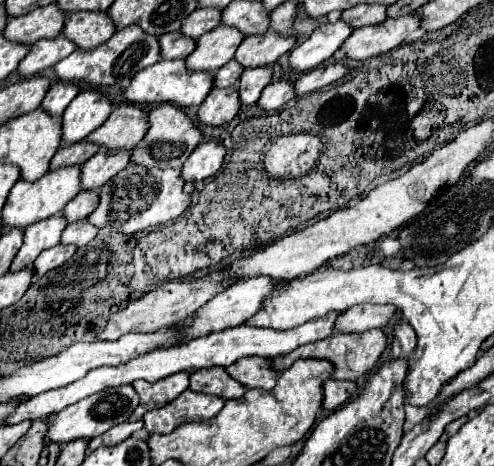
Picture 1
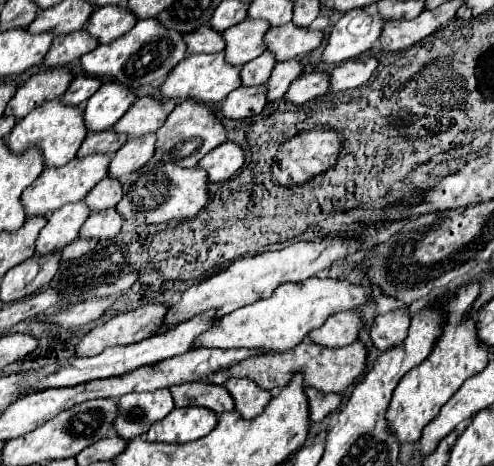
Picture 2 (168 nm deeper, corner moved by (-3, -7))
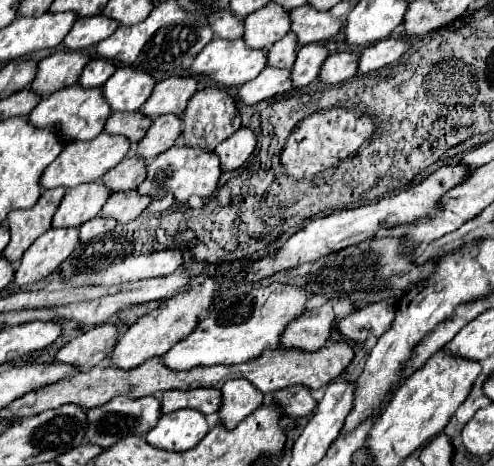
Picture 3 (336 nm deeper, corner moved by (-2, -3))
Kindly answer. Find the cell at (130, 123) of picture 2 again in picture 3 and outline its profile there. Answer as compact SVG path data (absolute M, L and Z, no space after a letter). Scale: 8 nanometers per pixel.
M168 77L156 83L150 101L146 101L140 109L142 115L150 115L156 119L160 115L180 115L188 103L188 99L196 91L196 79L192 77Z

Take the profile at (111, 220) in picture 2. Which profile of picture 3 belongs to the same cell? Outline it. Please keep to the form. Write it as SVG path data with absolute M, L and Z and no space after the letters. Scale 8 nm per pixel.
M134 189L128 193L112 193L110 199L104 203L100 217L114 219L116 223L130 223L136 219L144 207L148 207L150 199L138 195Z

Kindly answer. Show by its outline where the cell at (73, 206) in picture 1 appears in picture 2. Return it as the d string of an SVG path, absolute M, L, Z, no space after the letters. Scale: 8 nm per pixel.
M105 177L101 183L97 183L95 189L89 191L89 195L85 197L85 201L89 203L89 207L93 211L101 211L107 207L115 207L115 203L119 203L119 199L123 197L123 183L121 179L111 179Z

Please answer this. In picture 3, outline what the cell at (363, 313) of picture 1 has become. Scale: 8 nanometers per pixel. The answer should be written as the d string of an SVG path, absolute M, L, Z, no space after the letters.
M326 303L318 309L306 311L282 333L282 347L302 347L302 351L318 351L330 341L334 325L332 305Z

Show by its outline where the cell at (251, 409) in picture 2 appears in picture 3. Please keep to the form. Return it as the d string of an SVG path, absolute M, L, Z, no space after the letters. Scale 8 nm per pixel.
M232 379L230 383L224 383L222 407L218 411L220 421L228 429L234 429L238 423L242 423L250 413L254 413L262 405L262 399L264 399L262 391L246 383L246 379Z

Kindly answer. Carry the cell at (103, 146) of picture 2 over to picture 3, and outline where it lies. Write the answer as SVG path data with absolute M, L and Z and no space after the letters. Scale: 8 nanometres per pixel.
M140 111L134 113L112 113L110 119L106 119L104 133L110 135L124 135L130 143L138 143L144 133L150 127L150 119L144 117Z

